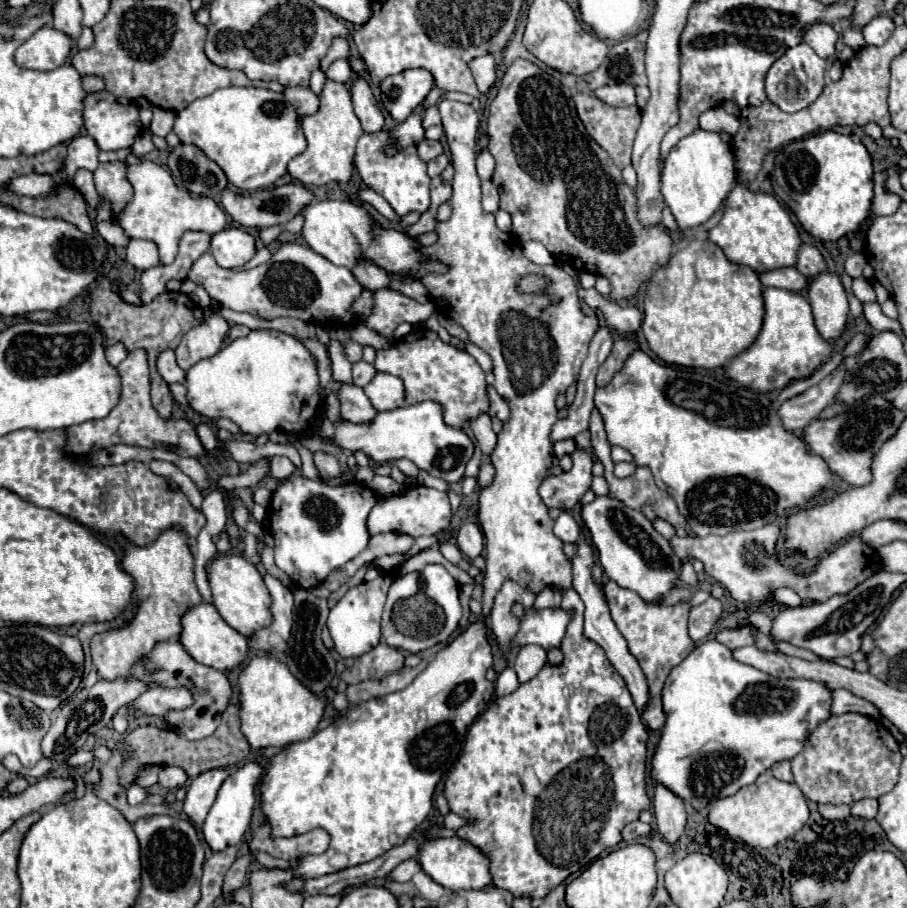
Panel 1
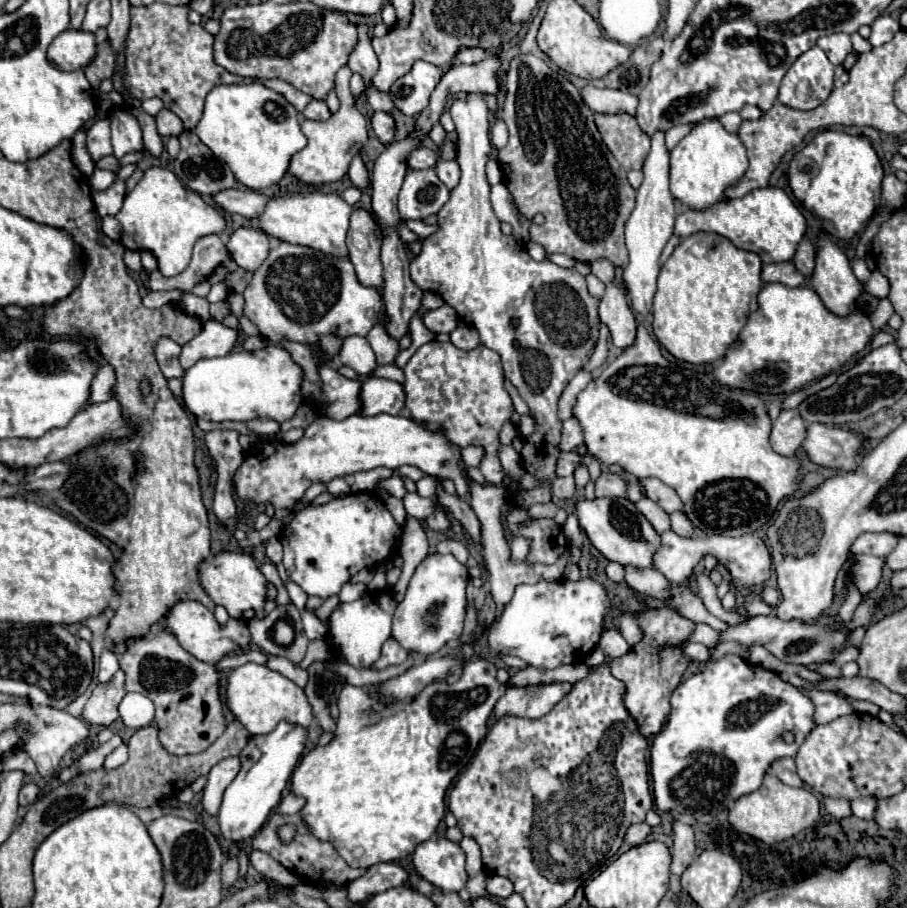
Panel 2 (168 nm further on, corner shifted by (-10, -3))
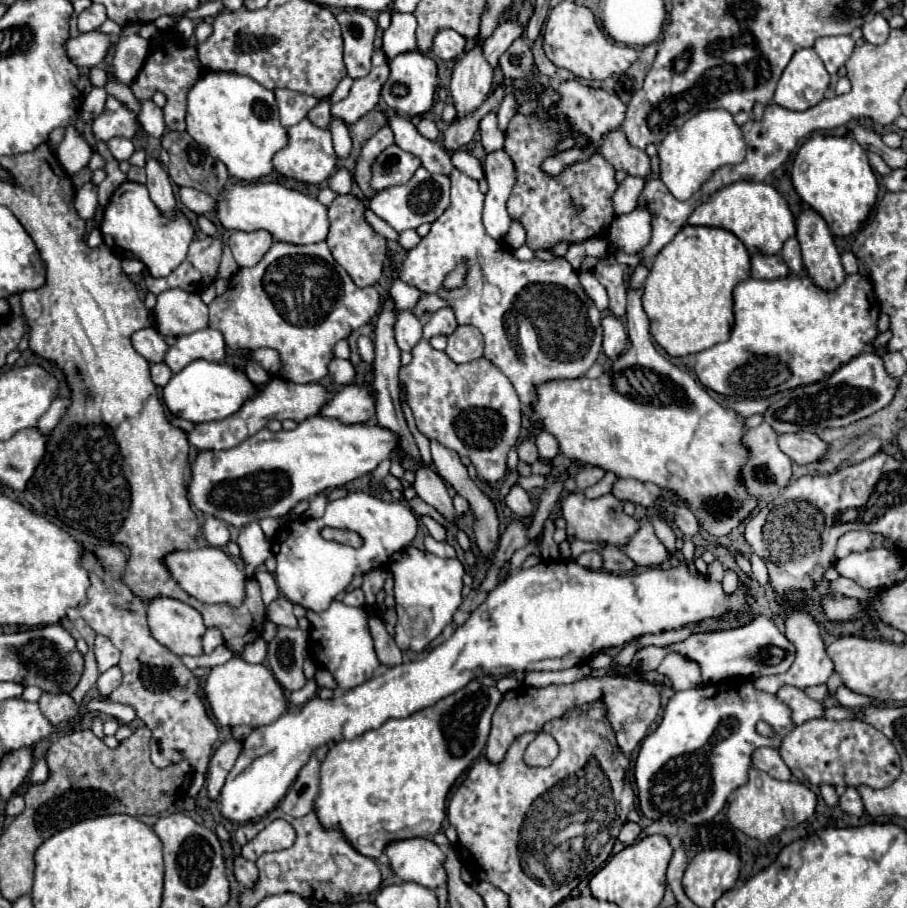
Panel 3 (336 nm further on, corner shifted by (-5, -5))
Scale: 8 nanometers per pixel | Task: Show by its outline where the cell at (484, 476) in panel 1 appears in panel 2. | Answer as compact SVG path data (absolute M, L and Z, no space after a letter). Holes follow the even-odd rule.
M432 340L416 350L416 354L404 366L404 390L406 408L410 416L424 422L430 430L444 430L454 446L462 448L462 436L472 436L474 444L486 448L480 472L488 484L500 484L504 470L496 456L500 446L498 432L506 420L512 416L512 400L504 390L504 372L500 356L478 346L474 350L460 350L452 342Z

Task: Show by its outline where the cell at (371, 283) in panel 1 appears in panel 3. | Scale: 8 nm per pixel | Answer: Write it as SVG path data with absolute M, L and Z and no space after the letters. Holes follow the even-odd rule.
M353 194L337 196L329 206L329 234L327 234L327 246L339 266L345 268L345 272L351 276L351 280L357 286L373 286L381 274L387 260L387 240L381 238L367 222L365 222L365 206L359 198Z

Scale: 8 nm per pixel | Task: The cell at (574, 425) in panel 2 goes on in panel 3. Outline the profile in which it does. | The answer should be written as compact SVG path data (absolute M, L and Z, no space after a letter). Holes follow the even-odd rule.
M539 432L537 438L535 438L535 446L539 450L539 456L543 460L551 460L559 454L559 446L557 446L557 440L551 436L551 434L545 434L545 432Z

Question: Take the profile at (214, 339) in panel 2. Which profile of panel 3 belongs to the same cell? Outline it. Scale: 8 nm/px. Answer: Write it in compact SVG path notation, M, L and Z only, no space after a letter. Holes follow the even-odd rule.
M203 328L185 336L179 336L177 342L167 350L165 364L179 372L193 360L207 360L207 362L221 362L225 358L225 342L223 334L213 328Z

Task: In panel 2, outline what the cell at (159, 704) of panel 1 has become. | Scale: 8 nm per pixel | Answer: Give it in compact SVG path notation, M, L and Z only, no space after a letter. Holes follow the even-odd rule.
M126 694L118 710L122 722L130 728L144 728L154 720L154 702L144 694Z

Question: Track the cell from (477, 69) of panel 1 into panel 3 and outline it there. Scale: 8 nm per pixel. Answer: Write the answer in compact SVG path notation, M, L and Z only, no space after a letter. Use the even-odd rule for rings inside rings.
M439 30L433 38L431 52L441 60L455 60L465 50L465 38L455 30Z

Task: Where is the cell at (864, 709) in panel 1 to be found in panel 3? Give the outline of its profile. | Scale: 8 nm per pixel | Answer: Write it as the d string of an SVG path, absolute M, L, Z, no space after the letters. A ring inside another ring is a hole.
M783 686L777 692L777 698L791 710L793 724L803 724L813 718L821 718L823 706L815 700L811 700L803 690L797 690L795 686Z

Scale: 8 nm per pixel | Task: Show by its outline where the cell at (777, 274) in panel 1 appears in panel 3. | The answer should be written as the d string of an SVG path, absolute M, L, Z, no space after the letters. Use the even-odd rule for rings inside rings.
M755 254L751 256L751 276L753 278L763 278L763 280L773 280L773 278L783 278L789 274L789 268L785 266L781 254Z

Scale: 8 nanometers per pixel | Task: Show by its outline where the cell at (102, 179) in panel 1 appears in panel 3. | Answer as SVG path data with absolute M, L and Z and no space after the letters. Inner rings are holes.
M87 182L81 190L75 194L75 210L83 220L91 220L97 210L97 186Z

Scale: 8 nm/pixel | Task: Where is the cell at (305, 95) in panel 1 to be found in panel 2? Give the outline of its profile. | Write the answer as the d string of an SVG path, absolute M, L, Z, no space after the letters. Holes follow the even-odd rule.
M312 100L312 102L304 108L302 116L308 118L308 120L328 120L328 118L330 118L330 110L328 110L326 102L322 102L322 100Z

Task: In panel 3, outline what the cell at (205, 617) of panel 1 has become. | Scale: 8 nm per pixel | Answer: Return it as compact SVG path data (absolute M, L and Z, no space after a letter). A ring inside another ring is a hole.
M157 596L153 600L147 600L145 610L147 610L147 624L149 624L149 630L151 630L151 636L157 642L161 642L165 648L169 648L177 656L183 656L183 654L201 656L203 654L201 638L205 634L205 624L203 624L201 614L195 608L191 608L189 604L175 600L175 598Z

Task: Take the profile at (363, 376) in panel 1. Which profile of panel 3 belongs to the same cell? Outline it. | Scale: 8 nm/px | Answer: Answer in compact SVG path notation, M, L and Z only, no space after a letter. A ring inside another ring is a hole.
M333 358L329 364L329 376L337 382L337 384L351 384L353 376L355 376L355 368L349 360L341 360L341 358Z

